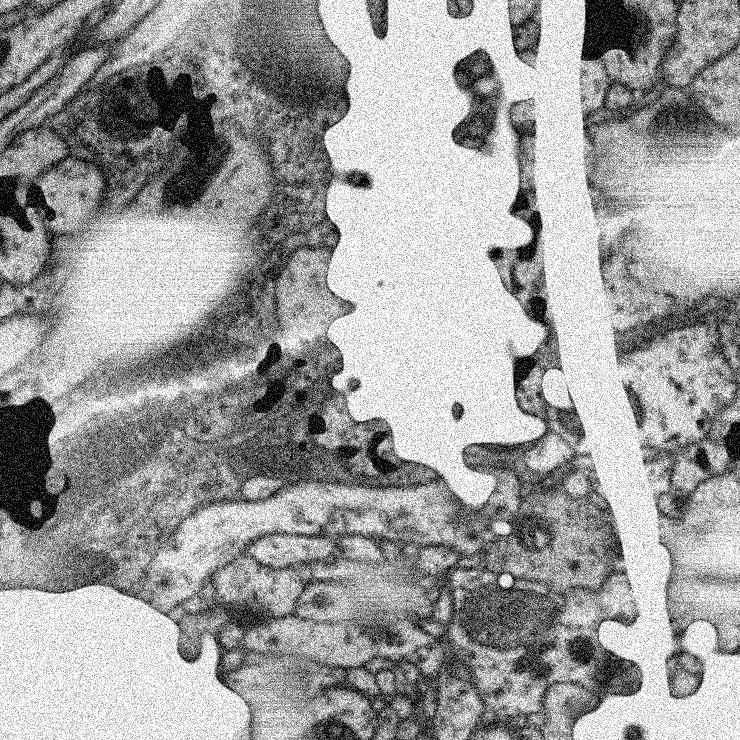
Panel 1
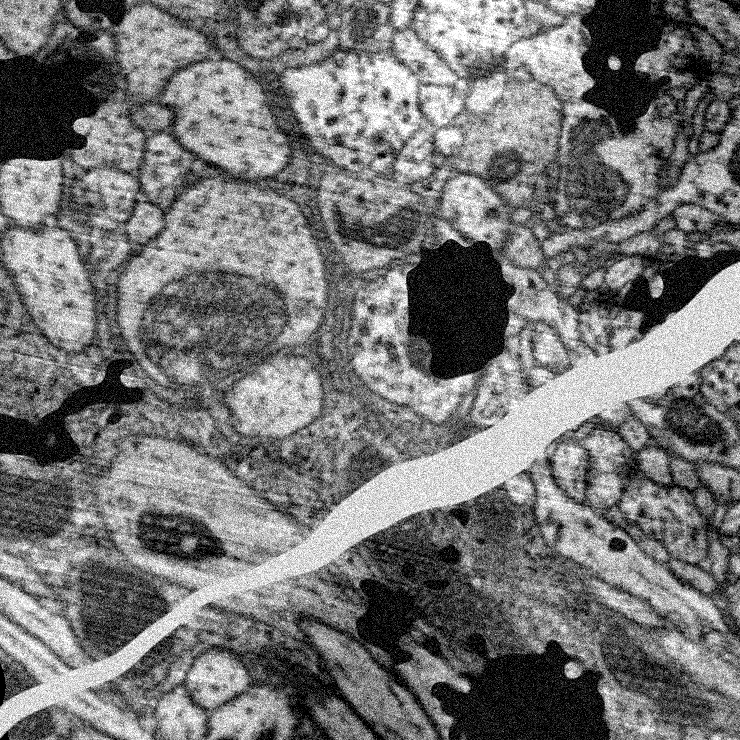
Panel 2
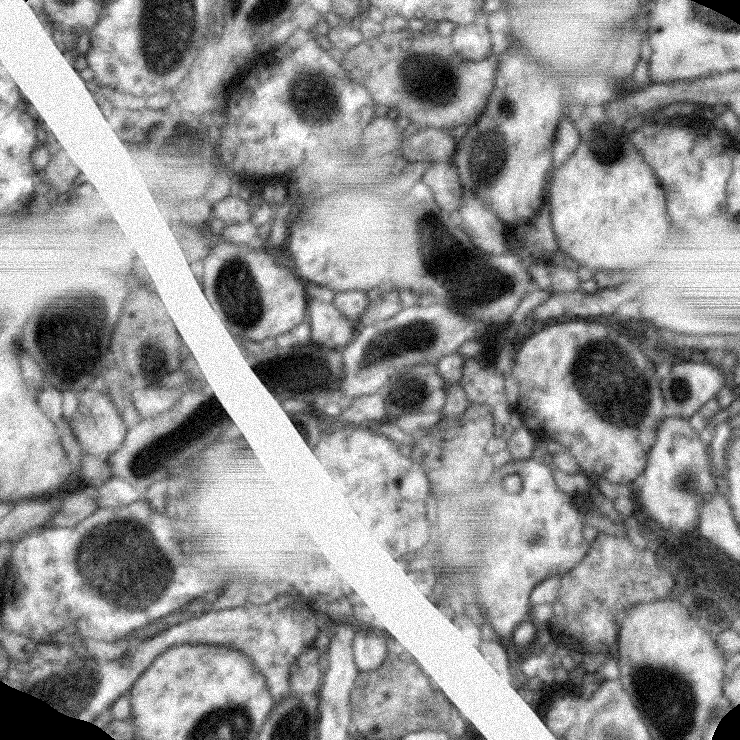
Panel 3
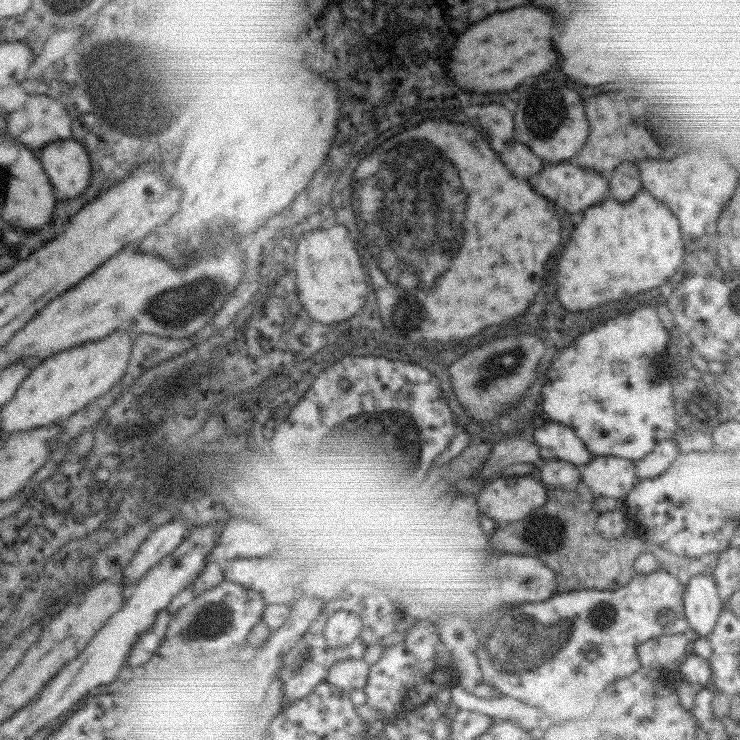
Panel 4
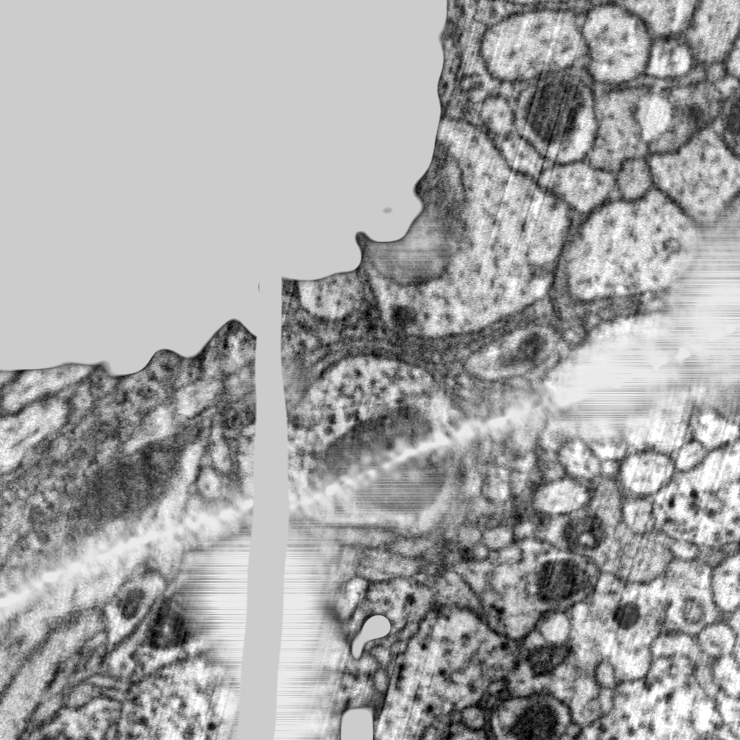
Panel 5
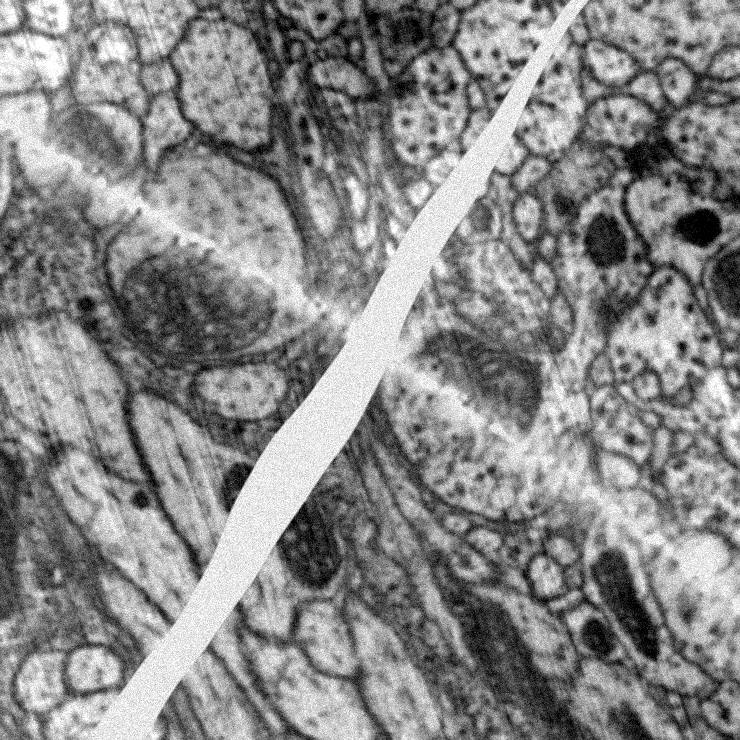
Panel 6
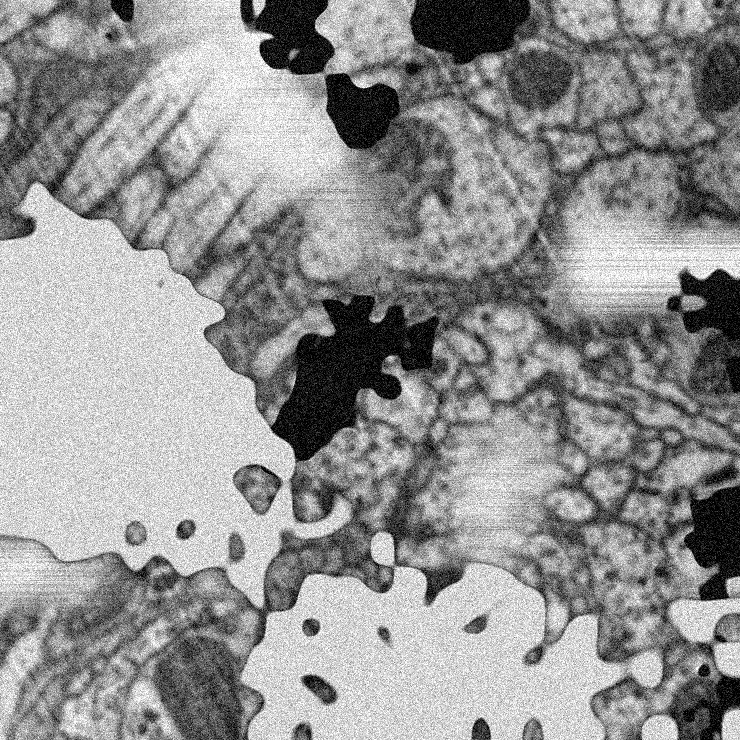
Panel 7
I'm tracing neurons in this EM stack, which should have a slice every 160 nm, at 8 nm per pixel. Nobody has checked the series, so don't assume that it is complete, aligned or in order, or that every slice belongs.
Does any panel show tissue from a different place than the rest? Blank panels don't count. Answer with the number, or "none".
3

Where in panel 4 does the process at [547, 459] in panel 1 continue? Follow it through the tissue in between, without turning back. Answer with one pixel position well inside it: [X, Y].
[555, 440]

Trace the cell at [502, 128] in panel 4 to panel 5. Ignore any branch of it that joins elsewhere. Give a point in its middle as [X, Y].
[495, 113]

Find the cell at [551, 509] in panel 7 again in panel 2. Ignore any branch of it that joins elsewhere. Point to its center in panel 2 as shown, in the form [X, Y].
[469, 202]

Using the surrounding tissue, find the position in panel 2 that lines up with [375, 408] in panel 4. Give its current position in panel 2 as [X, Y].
[393, 338]

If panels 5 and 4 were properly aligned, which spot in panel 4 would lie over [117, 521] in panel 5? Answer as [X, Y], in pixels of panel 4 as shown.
[150, 516]

